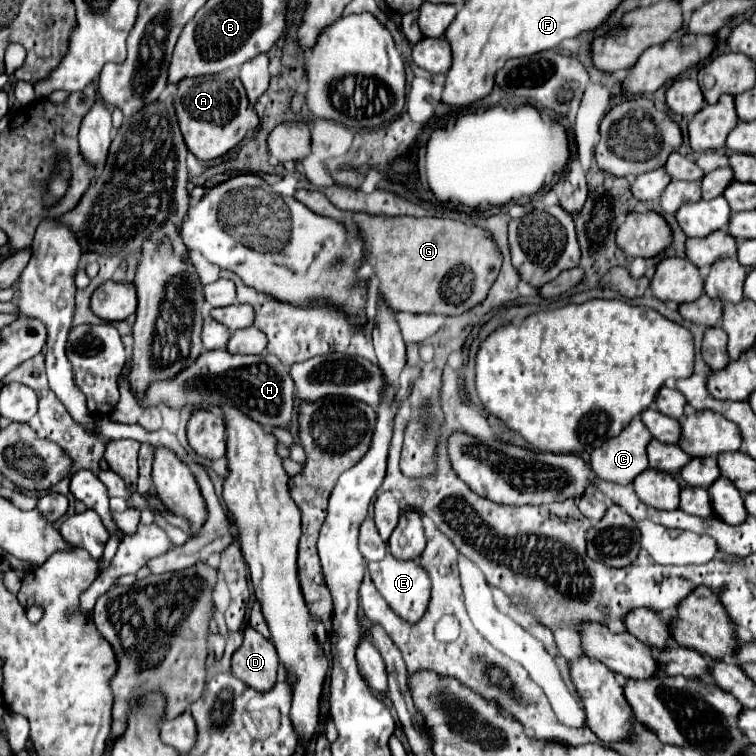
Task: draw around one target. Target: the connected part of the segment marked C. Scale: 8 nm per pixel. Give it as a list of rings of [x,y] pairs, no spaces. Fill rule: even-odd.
[[[633,418],[631,424],[591,454],[591,468],[597,478],[615,482],[621,486],[631,484],[643,470],[649,468],[645,446],[653,440],[641,418]]]

